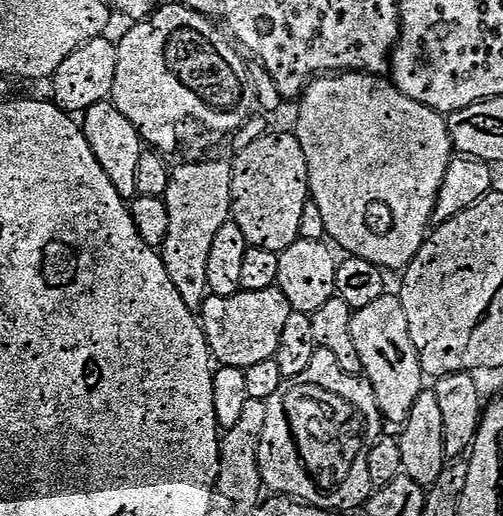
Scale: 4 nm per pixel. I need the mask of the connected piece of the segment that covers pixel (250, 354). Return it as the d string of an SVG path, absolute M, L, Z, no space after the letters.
M267 287L257 291L239 290L234 295L209 294L204 308L198 311L202 324L204 342L213 360L217 359L220 367L239 367L267 363L276 354L282 329L286 327L292 307L286 301L280 288Z

